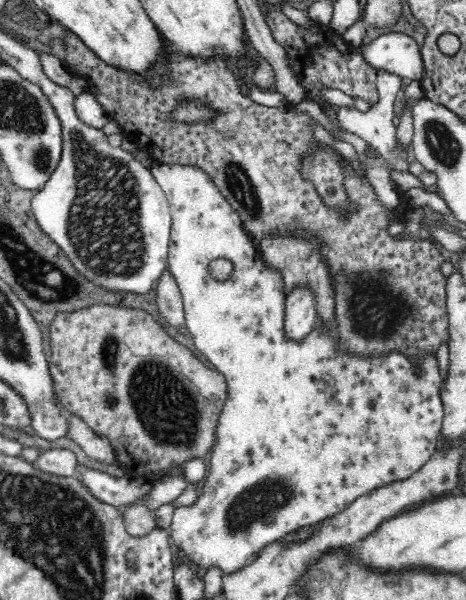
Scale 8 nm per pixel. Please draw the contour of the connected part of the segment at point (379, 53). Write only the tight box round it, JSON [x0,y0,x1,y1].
[354,33,423,80]

